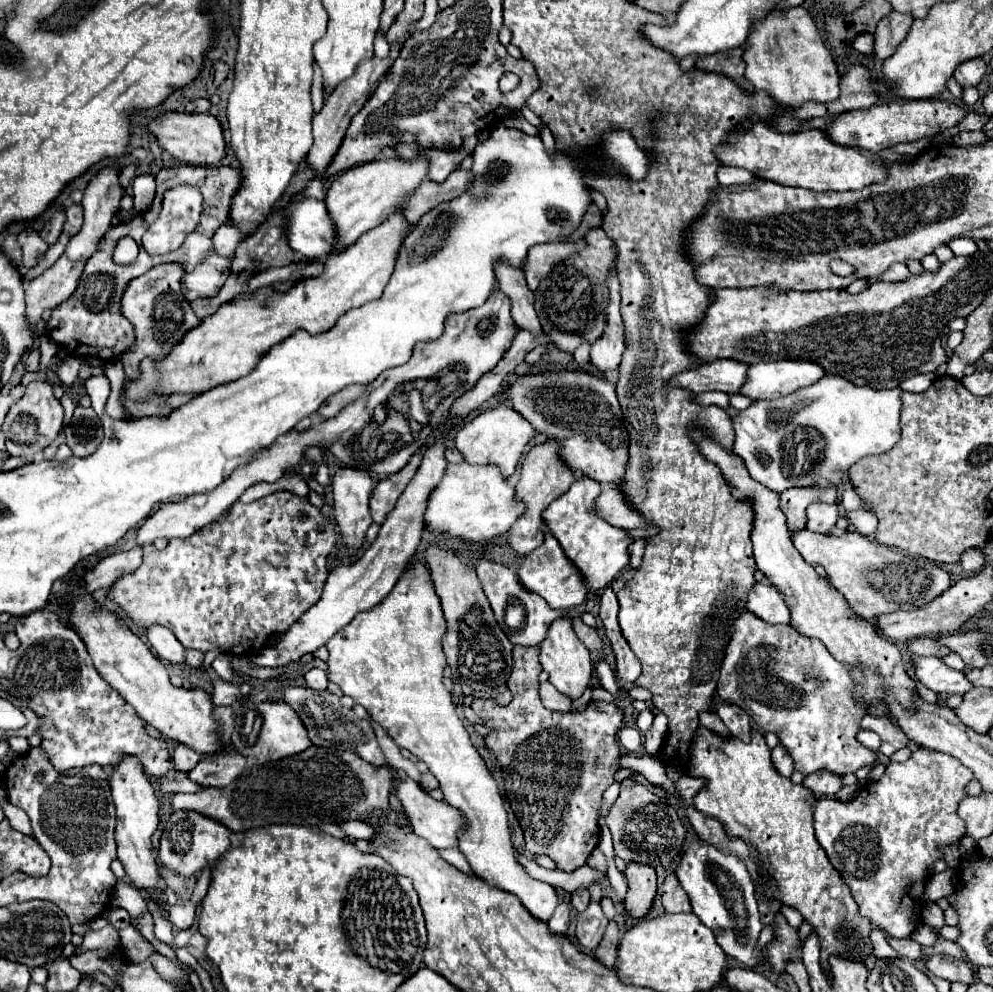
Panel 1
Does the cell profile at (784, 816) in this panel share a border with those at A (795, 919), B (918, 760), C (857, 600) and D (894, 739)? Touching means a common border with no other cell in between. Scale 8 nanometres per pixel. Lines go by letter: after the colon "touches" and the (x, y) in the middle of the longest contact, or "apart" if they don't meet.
A: touches (794, 908)
B: touches (836, 869)
C: apart
D: apart

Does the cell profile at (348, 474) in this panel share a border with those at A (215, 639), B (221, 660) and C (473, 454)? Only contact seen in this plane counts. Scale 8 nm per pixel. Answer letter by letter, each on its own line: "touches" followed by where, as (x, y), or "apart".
A: touches (337, 528)
B: apart
C: apart

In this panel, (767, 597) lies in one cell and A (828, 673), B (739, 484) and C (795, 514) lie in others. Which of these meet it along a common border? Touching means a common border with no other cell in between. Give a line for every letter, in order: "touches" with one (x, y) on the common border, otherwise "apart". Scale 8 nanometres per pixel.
A: touches (765, 620)
B: touches (784, 596)
C: apart

